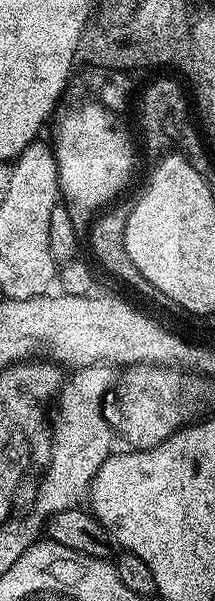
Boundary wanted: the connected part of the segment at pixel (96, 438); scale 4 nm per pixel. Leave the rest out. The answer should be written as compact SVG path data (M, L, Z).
M109 362L84 365L72 373L69 381L62 383L59 388L61 396L61 421L53 432L53 457L49 464L53 468L65 468L61 472L61 488L48 488L41 484L37 488L37 501L33 508L41 515L41 518L53 516L56 512L65 511L80 505L87 496L87 480L81 477L77 468L82 468L86 474L94 473L103 466L108 456L114 455L113 436L115 440L115 428L107 417L101 413L101 403L105 395L114 387L114 365Z

